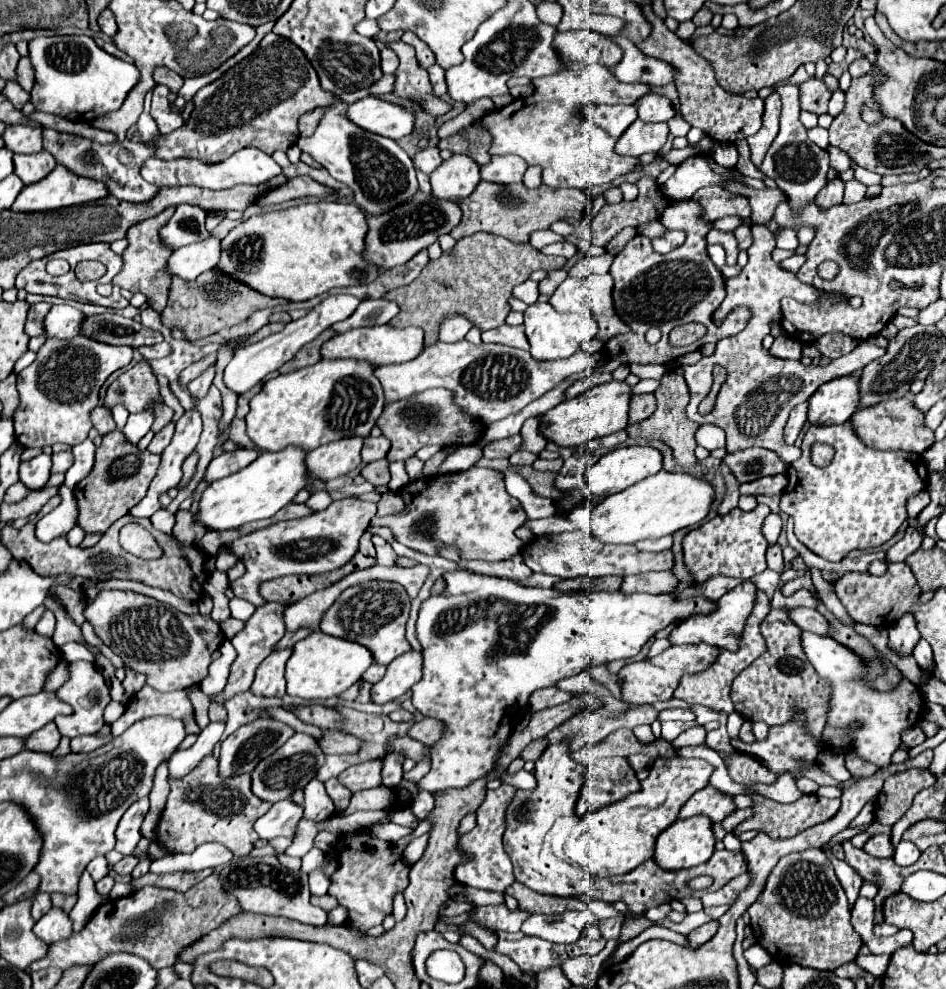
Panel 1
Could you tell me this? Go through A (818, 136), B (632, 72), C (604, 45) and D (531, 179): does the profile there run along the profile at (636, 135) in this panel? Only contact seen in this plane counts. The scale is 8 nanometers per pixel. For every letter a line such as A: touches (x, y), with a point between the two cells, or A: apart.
A: apart
B: apart
C: touches (622, 154)
D: apart

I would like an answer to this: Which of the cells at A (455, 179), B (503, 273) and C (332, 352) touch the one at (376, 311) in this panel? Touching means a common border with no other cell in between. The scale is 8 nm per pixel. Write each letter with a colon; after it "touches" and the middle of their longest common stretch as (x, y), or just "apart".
A: apart
B: touches (396, 303)
C: touches (363, 326)

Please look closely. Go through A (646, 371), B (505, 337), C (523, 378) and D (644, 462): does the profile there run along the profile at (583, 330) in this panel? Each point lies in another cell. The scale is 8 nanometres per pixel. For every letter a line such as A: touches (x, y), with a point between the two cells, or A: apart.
A: apart
B: touches (526, 337)
C: touches (553, 359)
D: apart

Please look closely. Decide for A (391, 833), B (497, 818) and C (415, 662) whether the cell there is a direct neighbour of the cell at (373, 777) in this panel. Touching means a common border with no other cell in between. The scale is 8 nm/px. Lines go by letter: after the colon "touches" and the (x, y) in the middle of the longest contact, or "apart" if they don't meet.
A: apart
B: apart
C: apart

